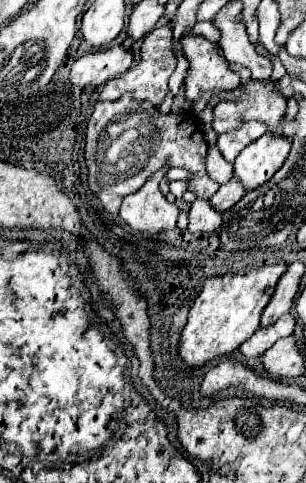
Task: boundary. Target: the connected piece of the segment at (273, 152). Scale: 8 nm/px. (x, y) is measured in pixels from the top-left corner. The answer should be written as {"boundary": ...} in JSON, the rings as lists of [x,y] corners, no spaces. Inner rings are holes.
{"boundary":[[[264,134],[242,150],[234,162],[234,176],[246,190],[254,190],[268,182],[286,162],[290,140],[284,136]]]}

